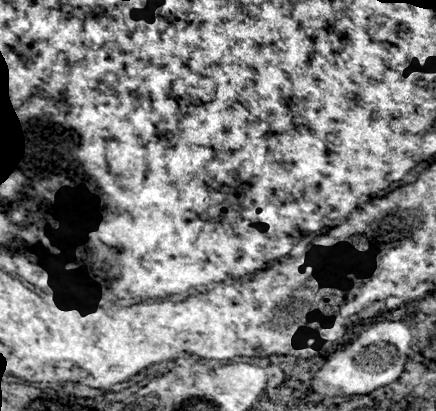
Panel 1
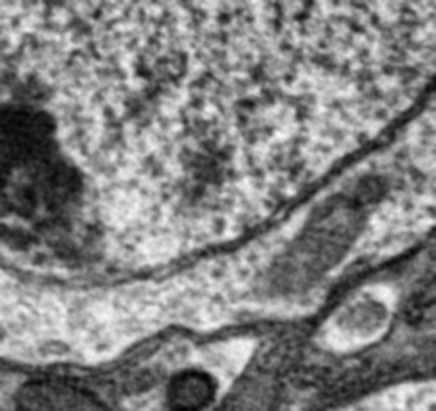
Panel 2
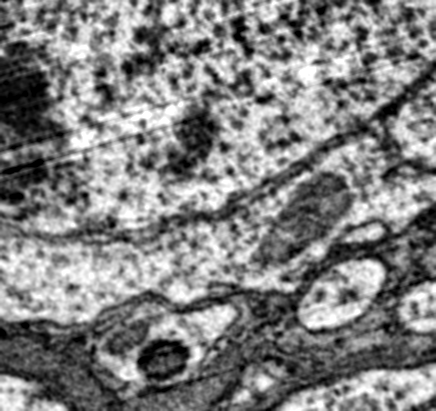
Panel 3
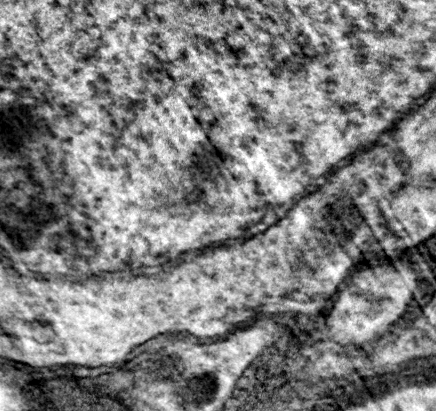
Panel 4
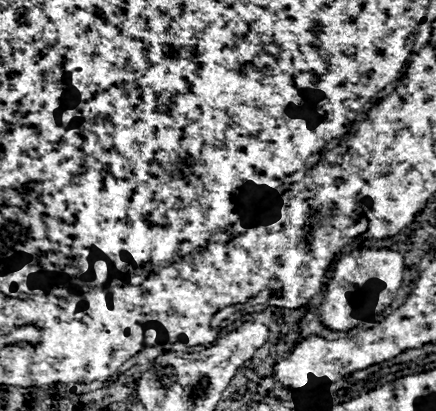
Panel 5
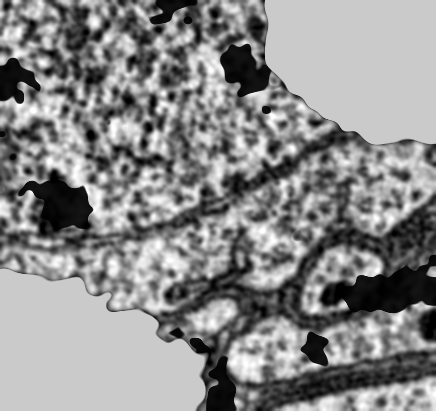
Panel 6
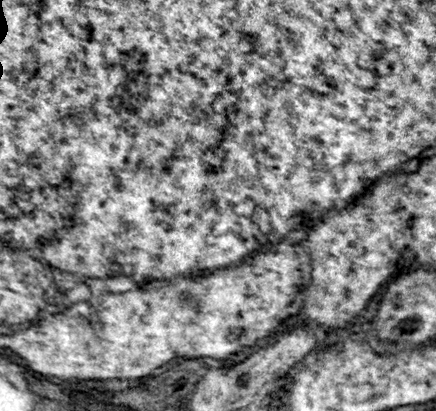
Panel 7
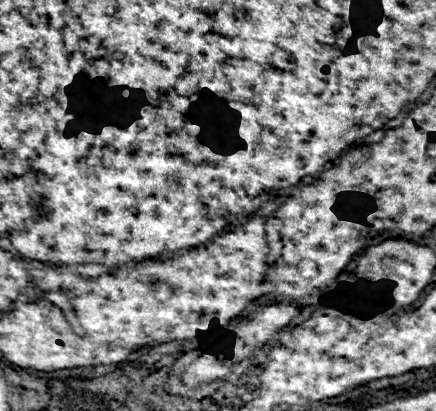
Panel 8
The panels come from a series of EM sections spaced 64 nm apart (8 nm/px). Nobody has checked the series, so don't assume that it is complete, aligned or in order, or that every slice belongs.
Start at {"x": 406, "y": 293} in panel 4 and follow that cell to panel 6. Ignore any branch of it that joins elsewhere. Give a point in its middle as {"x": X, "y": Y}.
{"x": 344, "y": 277}

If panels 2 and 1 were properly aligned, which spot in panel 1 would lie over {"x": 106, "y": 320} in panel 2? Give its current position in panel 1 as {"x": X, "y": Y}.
{"x": 120, "y": 341}

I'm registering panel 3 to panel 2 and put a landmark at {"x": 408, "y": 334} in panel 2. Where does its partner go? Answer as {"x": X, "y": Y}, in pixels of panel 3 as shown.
{"x": 382, "y": 320}

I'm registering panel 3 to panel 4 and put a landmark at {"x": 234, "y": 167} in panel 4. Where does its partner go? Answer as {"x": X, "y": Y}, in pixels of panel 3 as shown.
{"x": 223, "y": 139}

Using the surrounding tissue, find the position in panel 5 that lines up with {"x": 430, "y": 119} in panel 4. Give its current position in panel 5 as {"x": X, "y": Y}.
{"x": 400, "y": 107}

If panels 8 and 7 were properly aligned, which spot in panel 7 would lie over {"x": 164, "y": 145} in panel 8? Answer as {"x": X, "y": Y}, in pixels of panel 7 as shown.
{"x": 199, "y": 162}

